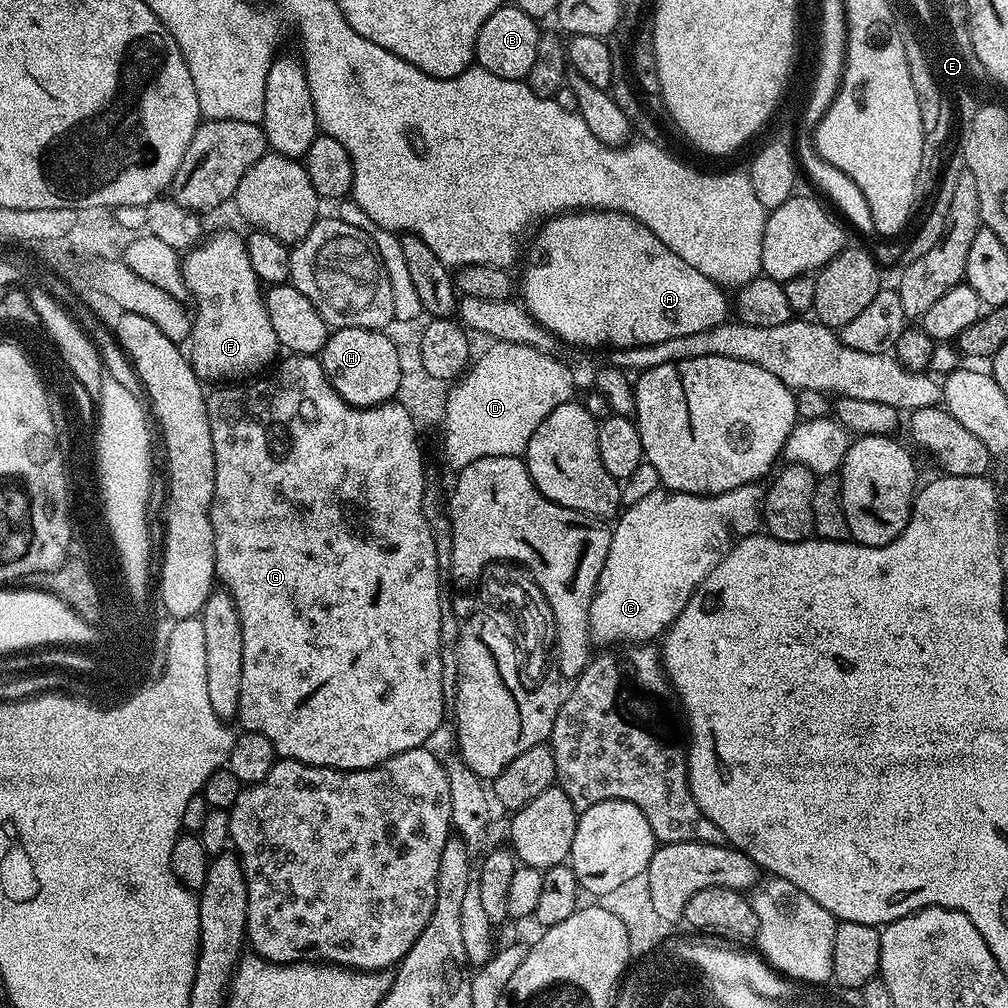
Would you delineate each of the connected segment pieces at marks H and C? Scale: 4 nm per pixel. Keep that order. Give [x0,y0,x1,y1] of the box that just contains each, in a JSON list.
[[318,328,400,408],[590,483,762,646]]

